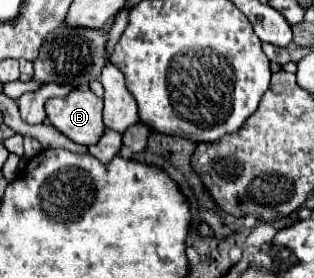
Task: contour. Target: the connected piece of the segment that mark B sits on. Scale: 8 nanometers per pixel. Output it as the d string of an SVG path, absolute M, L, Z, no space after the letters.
M74 89L66 97L50 99L46 115L60 133L80 145L94 145L106 129L102 123L102 99L90 89Z

